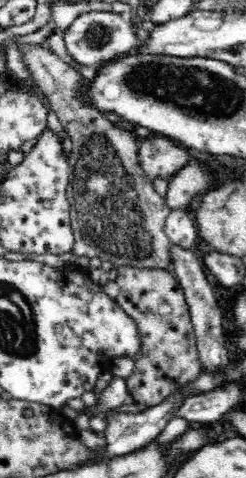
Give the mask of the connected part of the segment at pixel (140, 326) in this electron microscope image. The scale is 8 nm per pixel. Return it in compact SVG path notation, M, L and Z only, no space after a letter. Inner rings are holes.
M128 265L118 267L118 275L115 281L120 287L115 299L127 316L136 321L137 331L140 334L140 339L142 339L143 355L135 360L133 373L125 378L129 386L129 393L133 401L138 404L146 406L160 404L168 394L172 394L174 390L178 390L184 384L192 382L200 374L200 370L204 369L199 360L197 339L183 288L170 271L134 268Z

